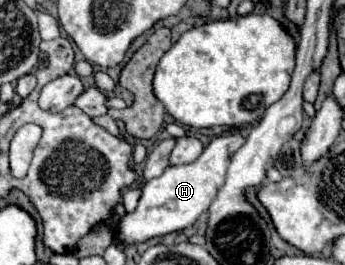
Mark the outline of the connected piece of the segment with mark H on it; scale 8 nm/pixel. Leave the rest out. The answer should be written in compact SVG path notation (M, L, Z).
M229 133L215 137L195 159L193 163L185 165L169 165L163 175L147 181L143 185L143 193L139 199L139 205L133 213L127 213L121 217L117 225L117 239L121 239L125 245L129 243L141 243L151 237L167 235L173 231L181 231L191 227L197 217L209 209L211 201L215 199L217 191L221 189L221 183L225 181L225 171L229 167L231 155L245 143L245 137L239 133Z

